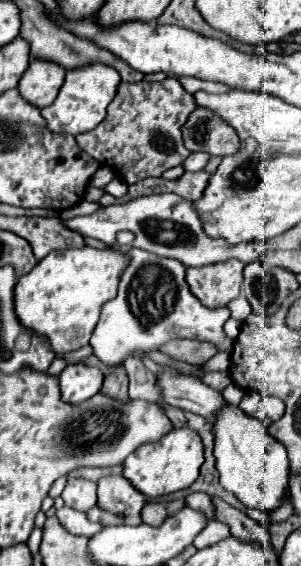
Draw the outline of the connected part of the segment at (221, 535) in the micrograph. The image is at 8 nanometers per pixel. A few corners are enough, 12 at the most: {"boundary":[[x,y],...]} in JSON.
{"boundary":[[210,524],[194,538],[198,550],[226,540],[230,528]]}

